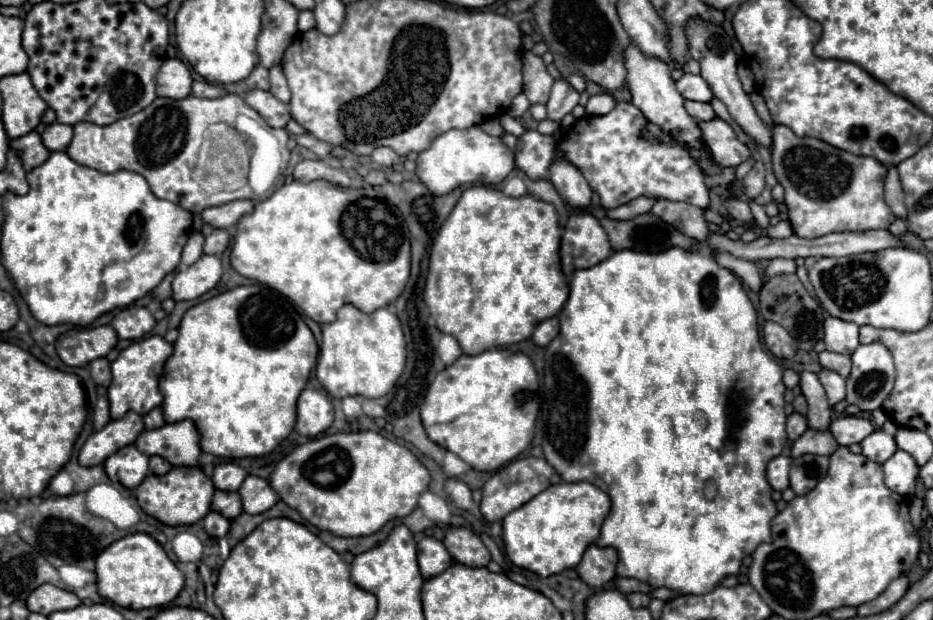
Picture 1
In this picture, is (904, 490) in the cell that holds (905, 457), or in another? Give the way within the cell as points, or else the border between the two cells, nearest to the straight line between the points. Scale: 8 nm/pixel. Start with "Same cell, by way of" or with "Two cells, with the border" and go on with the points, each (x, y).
Same cell, by way of (909, 472)

